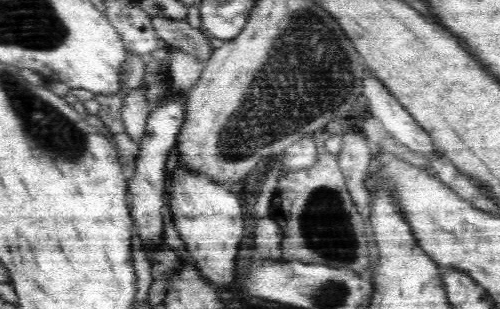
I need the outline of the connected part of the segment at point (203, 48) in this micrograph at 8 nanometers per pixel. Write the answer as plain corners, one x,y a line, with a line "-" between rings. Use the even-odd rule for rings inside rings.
159,16
153,18
151,23
168,46
178,48
185,54
196,56
197,60
203,60
205,64
208,62
214,48
203,31
191,27
185,19
179,18
161,18

